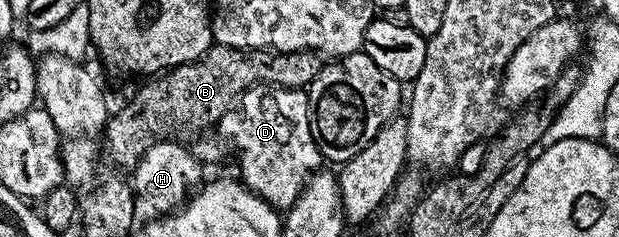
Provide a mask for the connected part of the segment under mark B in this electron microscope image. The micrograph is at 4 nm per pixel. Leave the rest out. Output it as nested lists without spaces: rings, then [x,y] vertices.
[[[213,44],[196,61],[189,64],[176,65],[155,79],[148,79],[144,86],[133,95],[120,110],[109,116],[106,126],[108,142],[102,145],[102,153],[120,169],[131,171],[142,159],[142,155],[158,139],[167,138],[175,129],[208,129],[215,126],[225,114],[237,104],[241,94],[255,85],[274,85],[281,89],[304,89],[320,73],[322,61],[317,54],[277,53],[275,49],[239,49],[229,45]]]

